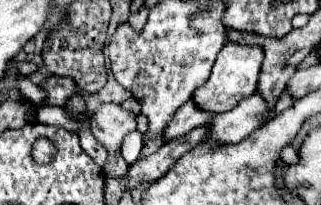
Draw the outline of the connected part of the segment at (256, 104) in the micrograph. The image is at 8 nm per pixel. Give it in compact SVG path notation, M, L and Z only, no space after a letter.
M255 92L243 98L243 102L239 102L239 106L235 106L233 110L215 114L209 120L211 140L219 144L237 144L245 140L247 134L267 124L275 114L275 108L269 108L265 98L259 92Z

